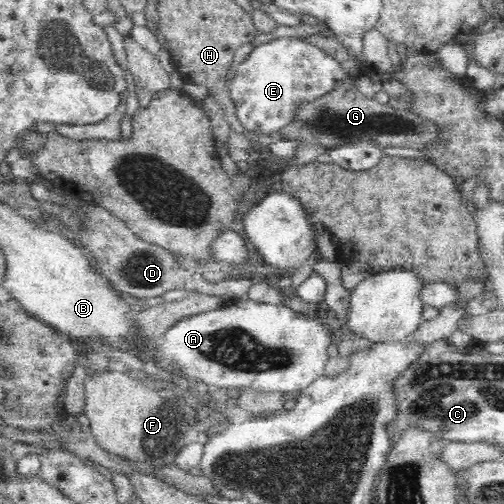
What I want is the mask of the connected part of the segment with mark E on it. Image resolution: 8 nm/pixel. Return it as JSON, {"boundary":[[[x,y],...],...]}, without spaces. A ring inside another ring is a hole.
{"boundary":[[[287,35],[253,48],[248,58],[242,64],[238,64],[236,74],[230,80],[229,95],[234,106],[234,116],[242,123],[247,134],[269,134],[277,138],[285,126],[292,124],[302,103],[322,98],[327,92],[332,92],[344,79],[350,78],[350,74],[342,68],[342,63],[311,43],[307,37]]]}

